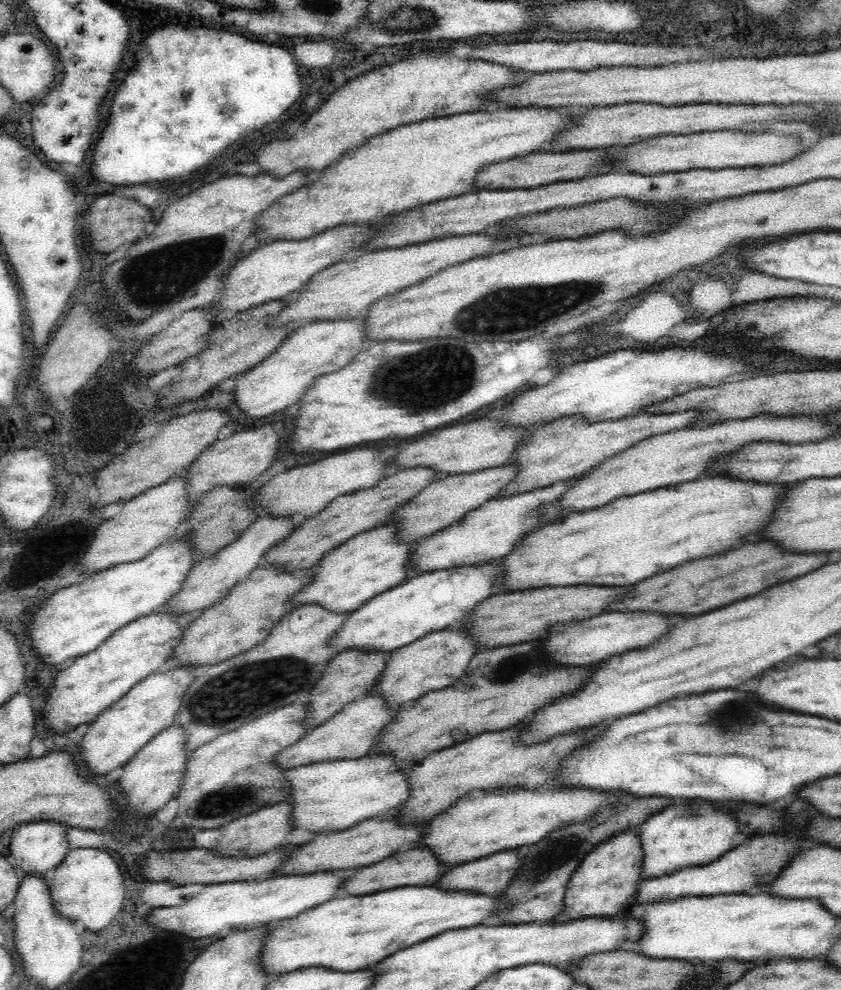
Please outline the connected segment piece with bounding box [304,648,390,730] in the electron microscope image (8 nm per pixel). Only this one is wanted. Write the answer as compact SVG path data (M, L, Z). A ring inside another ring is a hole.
M358 648L342 650L340 654L334 656L328 662L322 678L314 684L314 690L310 692L308 707L310 707L311 712L304 722L307 730L312 730L314 727L320 726L322 722L338 715L346 703L352 702L358 696L365 695L374 688L382 676L382 672L386 670L388 656L390 656L390 652L382 651L382 649Z

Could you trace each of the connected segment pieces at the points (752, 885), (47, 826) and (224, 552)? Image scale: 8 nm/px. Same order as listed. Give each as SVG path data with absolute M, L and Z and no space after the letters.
M794 794L792 802L786 804L781 812L783 829L754 833L742 844L738 844L734 850L722 854L710 864L690 865L674 869L662 876L641 878L632 894L633 904L644 906L660 900L676 900L676 898L688 898L688 896L740 894L764 888L778 878L778 874L794 860L796 854L801 853L802 842L806 840L806 830L810 826L810 820L818 818L820 814L820 810L816 809L806 797Z
M33 820L23 822L14 828L11 842L8 845L10 855L19 860L24 874L36 873L46 876L46 872L58 866L68 854L68 826L58 820Z
M264 514L254 524L250 524L234 542L198 561L188 578L185 579L182 591L156 612L192 614L203 612L220 603L220 600L229 596L238 584L241 584L256 568L263 564L264 556L268 550L272 550L274 546L284 542L290 534L294 534L296 528L298 528L298 523L294 523L294 519L290 515L272 517L272 515Z

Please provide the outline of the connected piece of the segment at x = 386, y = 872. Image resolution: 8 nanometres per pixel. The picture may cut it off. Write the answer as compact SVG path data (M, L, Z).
M411 847L388 857L378 863L353 870L348 880L346 880L344 888L340 888L341 894L358 896L406 885L436 885L440 876L443 876L451 868L450 866L444 866L444 862L439 860L432 847Z

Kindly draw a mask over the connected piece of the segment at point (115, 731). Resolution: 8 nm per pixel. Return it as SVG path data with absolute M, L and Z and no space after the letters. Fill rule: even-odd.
M169 665L163 670L151 673L145 679L138 681L138 684L135 684L128 694L122 696L122 698L118 700L116 704L112 704L110 708L106 708L107 710L102 712L96 720L91 723L94 724L94 726L88 728L88 734L84 736L81 750L87 754L84 755L86 766L89 764L90 770L92 770L94 774L106 775L112 768L123 766L128 760L134 758L156 734L160 734L160 732L172 724L174 718L177 716L178 708L180 708L186 690L188 690L188 688L194 684L194 680L198 678L196 670L199 667L198 665Z

